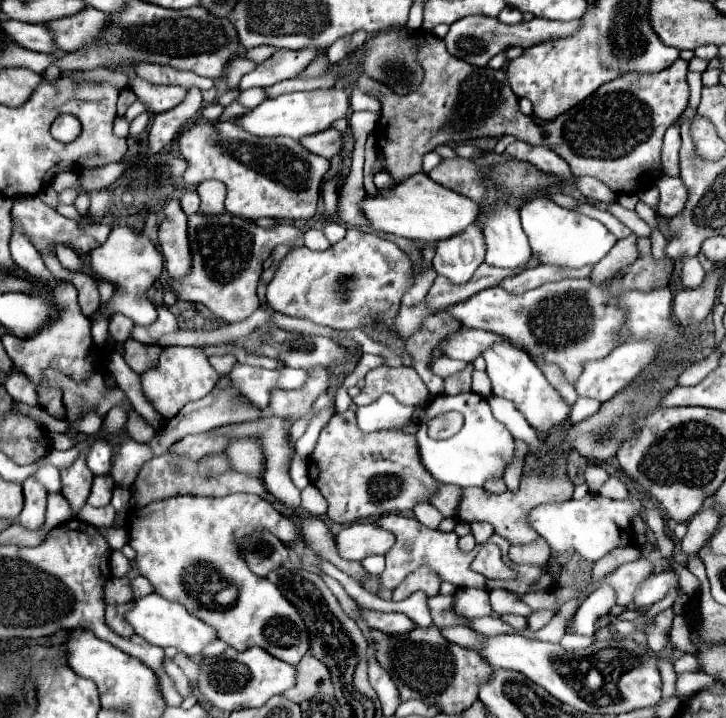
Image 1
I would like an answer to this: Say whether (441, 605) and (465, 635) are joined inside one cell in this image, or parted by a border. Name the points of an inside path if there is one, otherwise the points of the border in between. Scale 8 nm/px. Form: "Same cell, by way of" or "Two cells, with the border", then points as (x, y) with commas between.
Two cells, with the border (440, 629), (451, 625), (469, 625)

